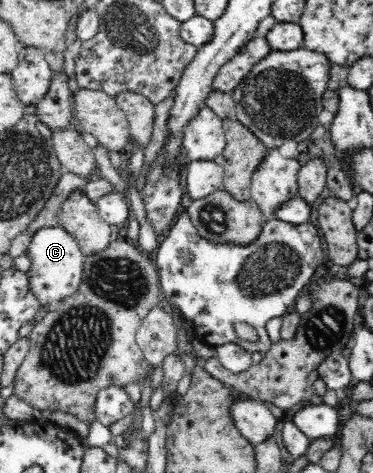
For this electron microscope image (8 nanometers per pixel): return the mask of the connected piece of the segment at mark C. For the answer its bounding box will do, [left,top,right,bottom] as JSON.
[26,226,86,308]

